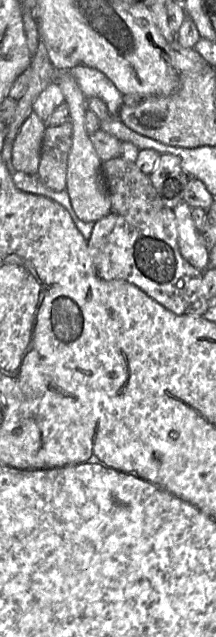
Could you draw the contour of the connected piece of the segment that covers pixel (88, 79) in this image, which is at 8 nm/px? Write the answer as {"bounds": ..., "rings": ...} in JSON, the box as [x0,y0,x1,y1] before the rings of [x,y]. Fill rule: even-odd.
{"bounds":[69,65,124,116],"rings":[[[78,65],[69,72],[86,99],[100,98],[105,102],[109,112],[117,116],[124,104],[123,94],[104,73],[85,65]]]}

